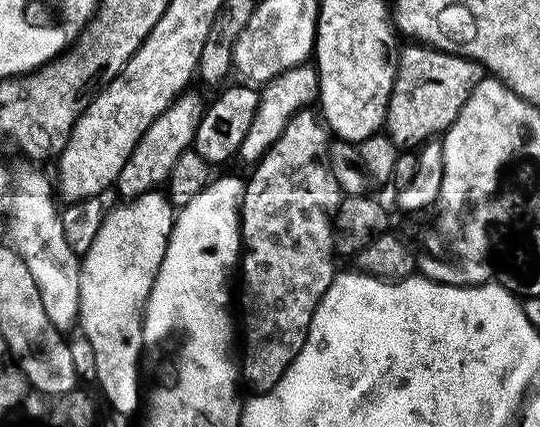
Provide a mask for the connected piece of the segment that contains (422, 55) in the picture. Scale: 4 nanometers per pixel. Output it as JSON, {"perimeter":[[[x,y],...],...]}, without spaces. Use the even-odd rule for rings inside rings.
{"perimeter":[[[412,41],[407,45],[401,46],[395,56],[396,76],[388,102],[386,133],[396,147],[416,149],[443,136],[454,117],[462,113],[466,97],[480,83],[482,68],[472,59],[426,47],[423,43]]]}

